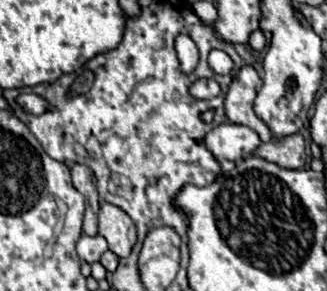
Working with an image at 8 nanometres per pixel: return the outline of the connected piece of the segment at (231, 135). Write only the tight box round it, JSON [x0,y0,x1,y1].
[206,122,262,162]

